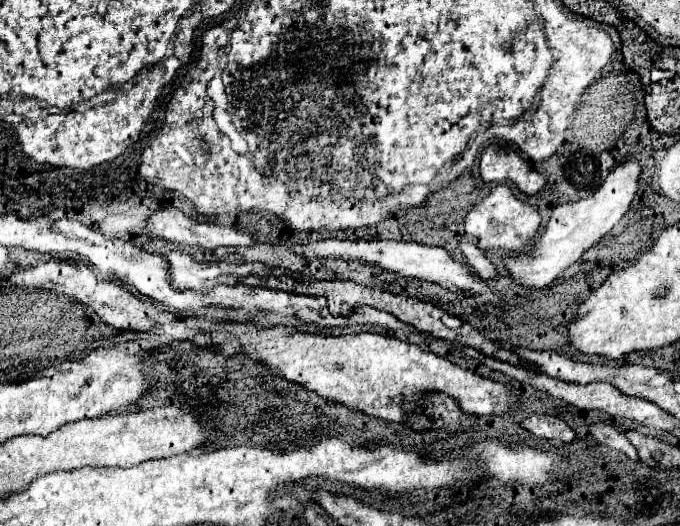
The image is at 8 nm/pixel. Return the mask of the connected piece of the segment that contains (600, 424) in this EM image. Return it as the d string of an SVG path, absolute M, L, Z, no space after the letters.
M596 421L596 423L588 423L588 433L592 437L596 437L596 441L600 443L606 443L610 447L616 447L618 451L622 451L626 457L630 457L632 461L638 461L638 455L636 455L636 449L630 445L630 441L610 423L604 423L604 421Z

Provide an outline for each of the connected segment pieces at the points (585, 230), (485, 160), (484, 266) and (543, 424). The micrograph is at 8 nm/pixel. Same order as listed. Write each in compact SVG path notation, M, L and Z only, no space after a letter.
M626 157L626 163L616 167L604 181L604 185L590 197L582 199L576 203L566 203L560 205L552 211L552 217L546 225L544 235L540 237L538 245L526 253L526 255L516 255L516 257L506 257L506 269L514 277L516 283L540 289L546 287L550 281L554 281L566 267L576 263L586 249L590 249L594 243L598 243L608 231L606 229L606 219L620 219L628 211L634 195L638 193L638 175L640 175L640 165L636 159Z
M498 143L484 149L480 157L480 177L484 183L512 181L522 193L528 195L538 193L546 185L546 179L512 147L504 147Z
M462 239L460 241L460 249L466 255L468 265L482 277L482 279L496 279L498 271L496 265L484 255L484 251L476 245L474 239Z
M530 415L530 419L522 419L522 427L534 433L536 437L558 439L558 441L574 441L574 431L554 415Z

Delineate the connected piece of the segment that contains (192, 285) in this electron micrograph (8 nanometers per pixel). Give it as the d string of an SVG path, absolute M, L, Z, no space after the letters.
M172 251L168 255L172 265L172 285L176 289L196 289L196 291L210 291L214 285L238 285L238 277L256 273L256 275L286 275L284 269L270 269L262 263L246 263L246 265L232 265L232 263L198 263L186 259L186 253Z

